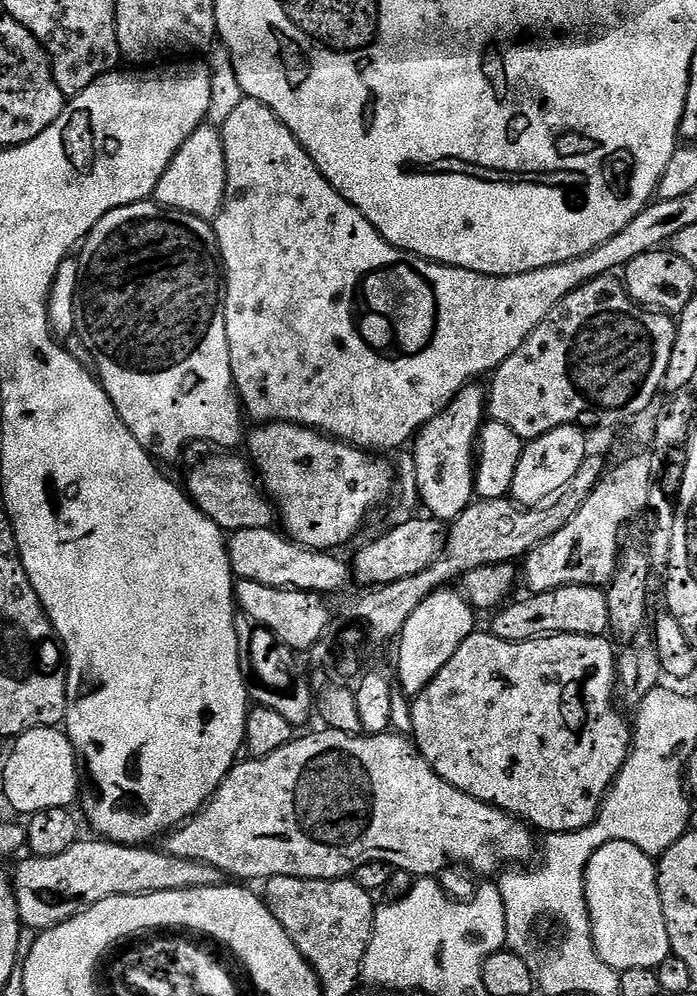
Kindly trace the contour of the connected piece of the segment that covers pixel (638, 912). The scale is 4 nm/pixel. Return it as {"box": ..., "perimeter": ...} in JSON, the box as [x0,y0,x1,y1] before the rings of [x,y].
{"box":[584,840,671,973],"perimeter":[[[611,840],[594,852],[584,875],[584,901],[590,914],[595,949],[602,962],[612,969],[620,973],[627,969],[657,969],[671,955],[669,930],[662,913],[659,869],[655,859],[634,843]]]}

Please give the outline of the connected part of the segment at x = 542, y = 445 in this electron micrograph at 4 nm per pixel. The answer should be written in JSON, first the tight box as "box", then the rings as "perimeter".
{"box":[511,424,590,508],"perimeter":[[[567,424],[527,441],[522,459],[518,462],[518,471],[514,474],[511,499],[525,508],[533,508],[538,502],[550,498],[554,490],[566,486],[566,482],[574,478],[578,466],[582,466],[584,459],[590,455],[588,440],[584,436],[587,436],[585,429],[577,428],[574,424]]]}

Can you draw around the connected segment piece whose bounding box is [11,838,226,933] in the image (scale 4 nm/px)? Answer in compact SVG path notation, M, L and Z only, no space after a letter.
M103 838L91 839L77 839L70 850L54 854L54 858L29 855L28 860L17 866L16 876L11 877L11 882L16 891L17 912L25 929L36 928L37 933L42 933L106 898L216 888L226 880L225 873L214 866L171 856L164 850L158 852L152 848L154 846L116 844L113 840Z

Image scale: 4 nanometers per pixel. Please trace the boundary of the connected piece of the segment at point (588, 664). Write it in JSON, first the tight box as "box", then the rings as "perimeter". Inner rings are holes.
{"box":[411,630,632,834],"perimeter":[[[476,630],[458,646],[454,656],[446,662],[446,666],[442,666],[437,676],[411,701],[411,739],[426,758],[428,765],[443,780],[450,782],[450,786],[490,806],[501,808],[503,812],[509,812],[511,816],[523,820],[533,829],[541,828],[544,834],[555,834],[557,832],[577,832],[583,828],[589,828],[596,821],[596,815],[600,812],[600,804],[608,795],[608,789],[615,784],[616,776],[622,770],[628,757],[628,750],[632,747],[632,728],[629,721],[628,724],[624,721],[623,714],[625,713],[614,703],[617,653],[614,648],[612,652],[611,642],[613,643],[611,639],[604,636],[557,635],[538,636],[534,640],[523,640],[522,642],[506,642],[492,635],[491,631]]]}

